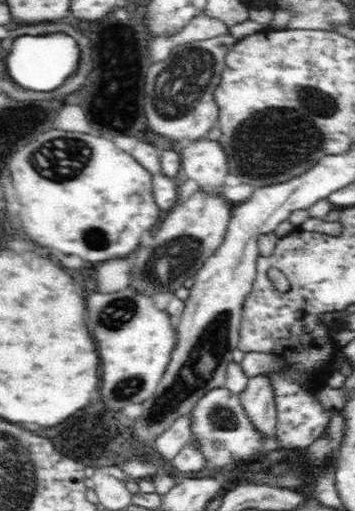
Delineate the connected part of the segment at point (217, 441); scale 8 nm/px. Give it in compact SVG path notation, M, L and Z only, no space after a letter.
M225 387L215 388L205 393L189 414L192 441L198 445L199 452L205 455L205 460L207 460L205 468L223 468L239 459L247 459L255 451L280 448L275 434L260 433L243 409L238 394Z

